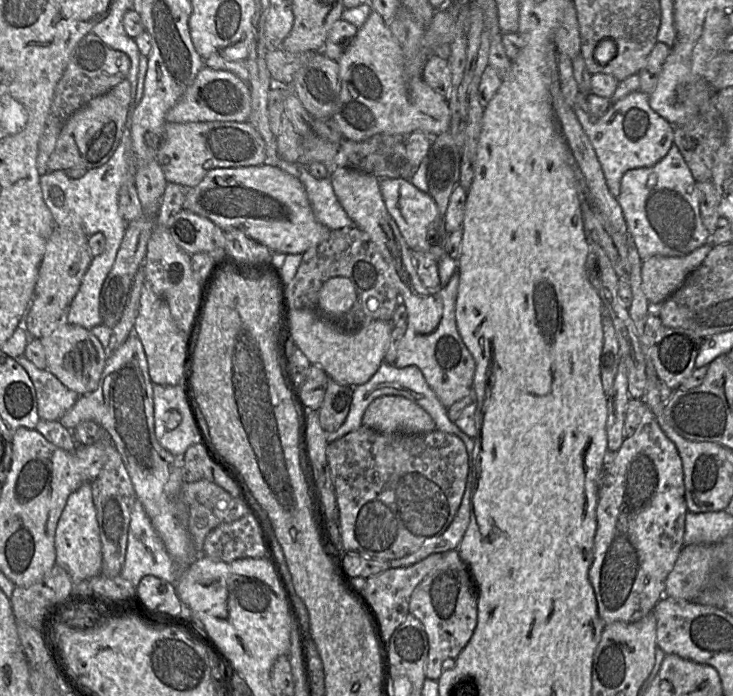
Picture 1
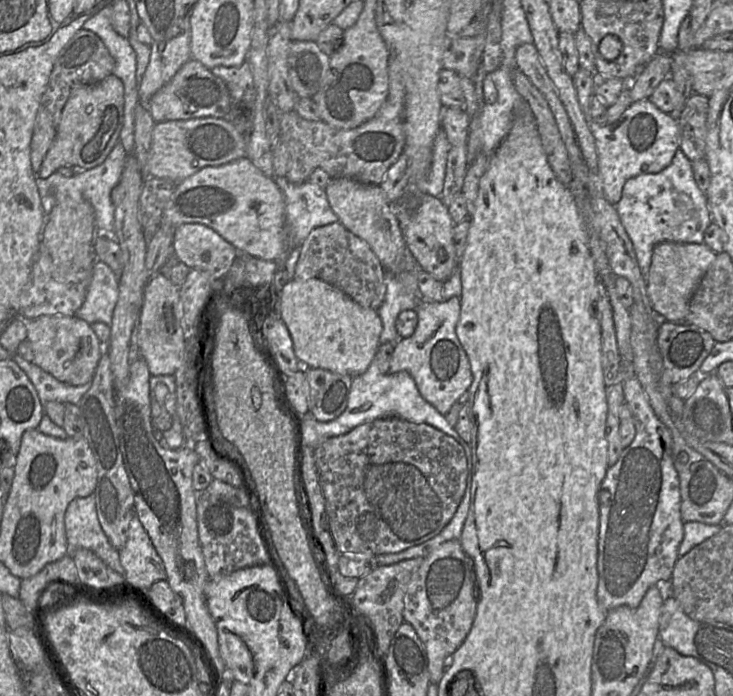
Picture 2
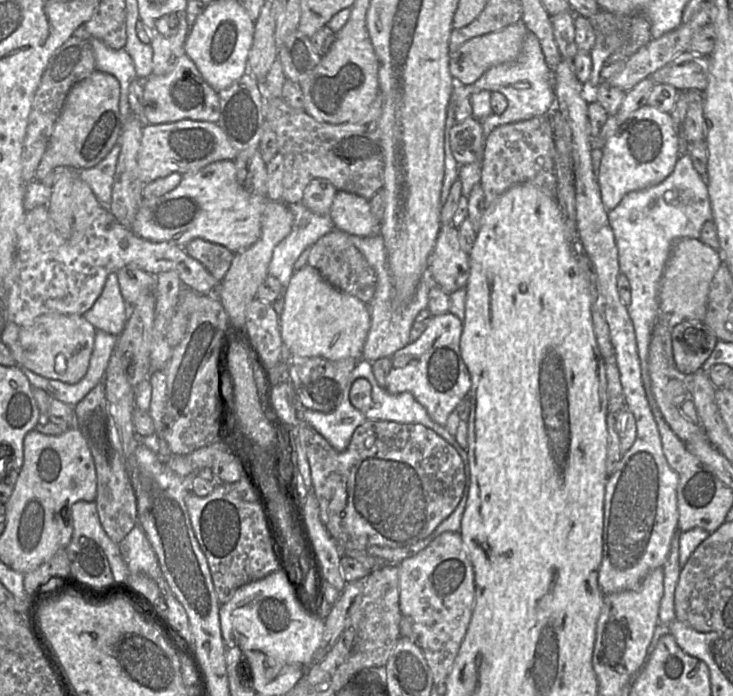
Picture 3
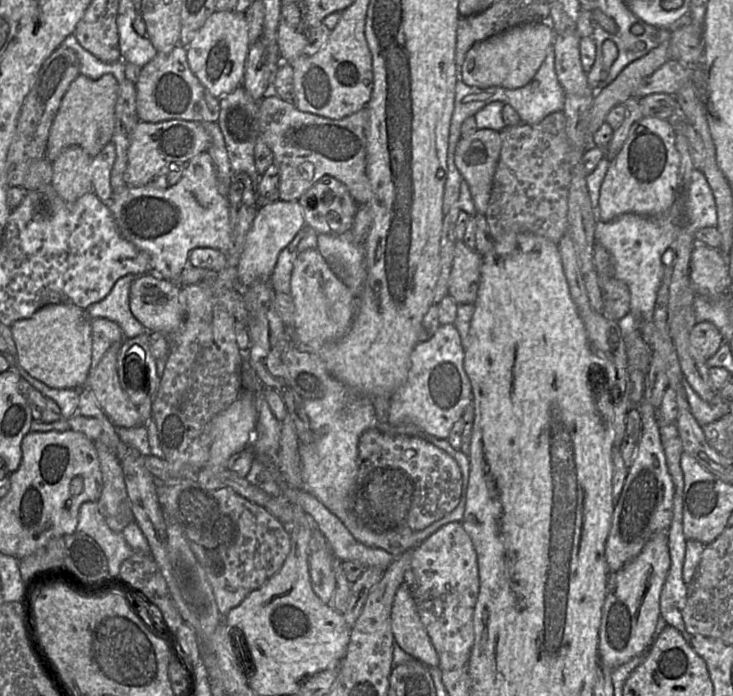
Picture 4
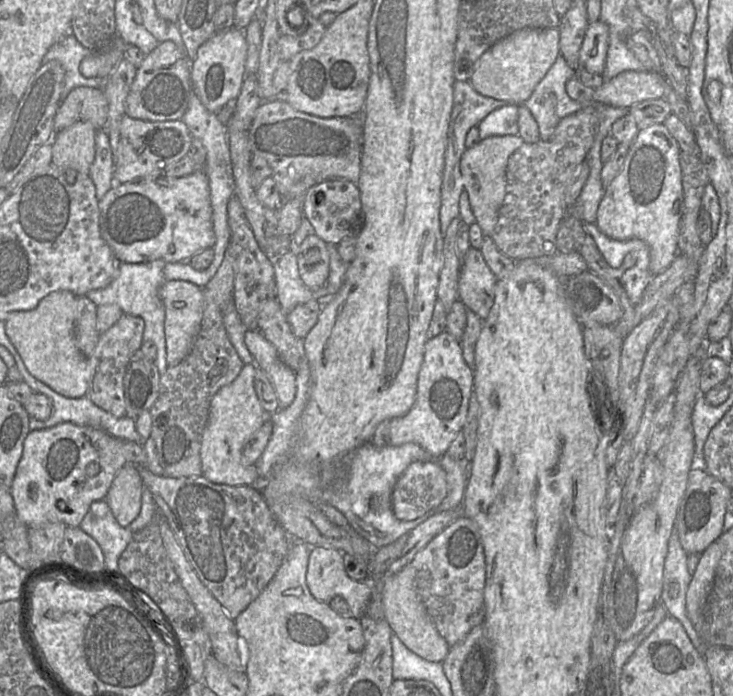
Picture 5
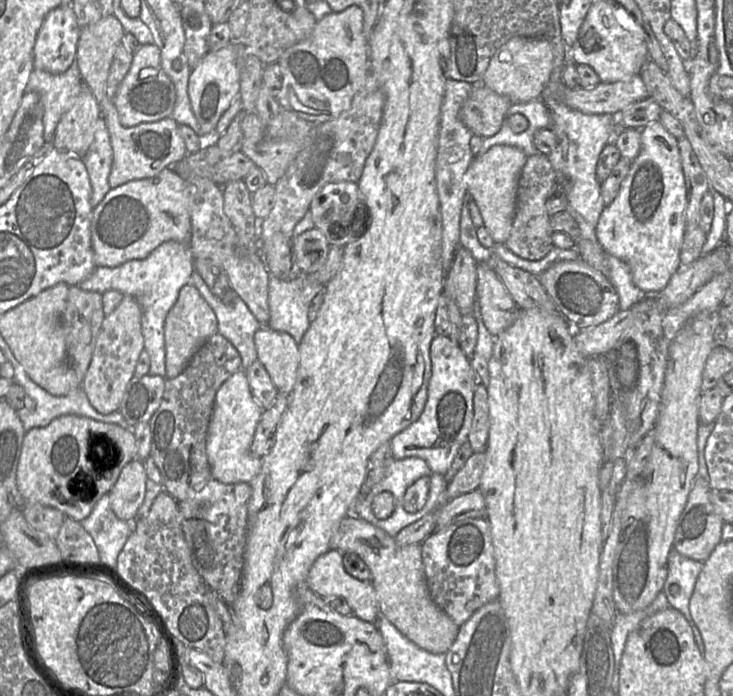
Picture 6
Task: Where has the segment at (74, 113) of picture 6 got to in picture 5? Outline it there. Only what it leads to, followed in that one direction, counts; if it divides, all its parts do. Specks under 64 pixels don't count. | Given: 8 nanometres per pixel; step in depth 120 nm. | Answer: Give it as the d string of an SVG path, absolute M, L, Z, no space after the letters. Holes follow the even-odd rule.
M79 121L54 133L52 164L61 170L73 169L89 174L95 156L96 129L90 122Z

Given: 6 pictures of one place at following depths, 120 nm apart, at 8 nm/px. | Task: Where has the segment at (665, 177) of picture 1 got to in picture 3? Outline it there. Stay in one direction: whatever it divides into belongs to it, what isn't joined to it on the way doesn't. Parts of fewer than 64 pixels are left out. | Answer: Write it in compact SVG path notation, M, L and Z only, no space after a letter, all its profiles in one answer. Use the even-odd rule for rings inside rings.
M689 152L677 160L673 172L660 184L644 190L630 192L624 196L619 205L608 212L608 219L613 229L618 249L620 273L629 280L631 301L626 307L632 321L640 363L648 368L649 345L653 327L659 314L659 284L671 254L673 245L680 239L699 239L703 224L712 220L712 209L705 177L693 167Z

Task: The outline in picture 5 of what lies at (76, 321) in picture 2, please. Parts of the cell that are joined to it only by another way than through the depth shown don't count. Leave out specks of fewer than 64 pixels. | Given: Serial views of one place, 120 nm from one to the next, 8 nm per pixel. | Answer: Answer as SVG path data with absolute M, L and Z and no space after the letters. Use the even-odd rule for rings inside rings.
M70 291L51 292L34 309L13 311L4 321L6 334L28 372L67 398L86 396L90 382L90 360L82 354L76 342L76 301Z

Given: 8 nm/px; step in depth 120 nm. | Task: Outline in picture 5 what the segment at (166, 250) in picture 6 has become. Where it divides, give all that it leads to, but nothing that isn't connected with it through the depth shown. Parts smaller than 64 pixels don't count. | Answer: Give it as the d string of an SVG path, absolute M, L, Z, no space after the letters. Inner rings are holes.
M158 259L145 263L121 262L117 277L105 288L89 291L86 296L98 307L115 304L124 314L140 317L144 321L143 342L152 341L157 348L154 361L159 375L163 375L167 366L166 341L164 334L165 308L158 295L160 285L165 281L163 269L166 262Z

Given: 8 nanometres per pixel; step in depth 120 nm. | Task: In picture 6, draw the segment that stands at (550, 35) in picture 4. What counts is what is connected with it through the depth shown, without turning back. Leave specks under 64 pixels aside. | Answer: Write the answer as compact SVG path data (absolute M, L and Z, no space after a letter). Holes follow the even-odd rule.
M513 37L492 56L481 84L499 95L509 97L513 103L539 99L547 87L553 70L553 51L543 38Z

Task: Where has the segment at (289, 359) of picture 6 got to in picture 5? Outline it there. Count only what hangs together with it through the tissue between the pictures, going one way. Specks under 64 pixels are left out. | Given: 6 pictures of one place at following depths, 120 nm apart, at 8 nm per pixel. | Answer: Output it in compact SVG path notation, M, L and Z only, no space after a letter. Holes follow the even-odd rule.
M247 330L244 338L249 353L254 359L257 368L260 368L272 383L280 409L292 404L296 396L296 374L279 358L276 348L258 330Z

